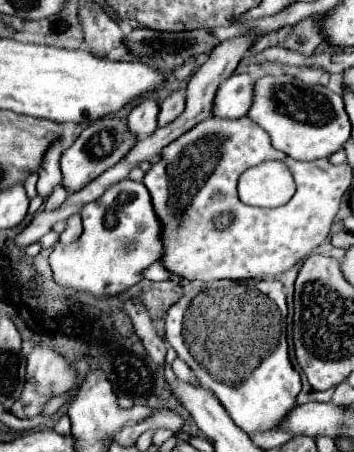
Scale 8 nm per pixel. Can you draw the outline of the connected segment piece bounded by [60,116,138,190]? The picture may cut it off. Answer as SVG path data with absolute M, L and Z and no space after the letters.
M106 116L100 118L98 122L92 122L82 134L76 138L76 142L62 154L60 168L62 168L62 186L66 190L80 190L94 178L98 178L102 172L118 164L128 150L138 142L134 134L130 134L130 128L126 126L126 118L116 118L116 116Z

